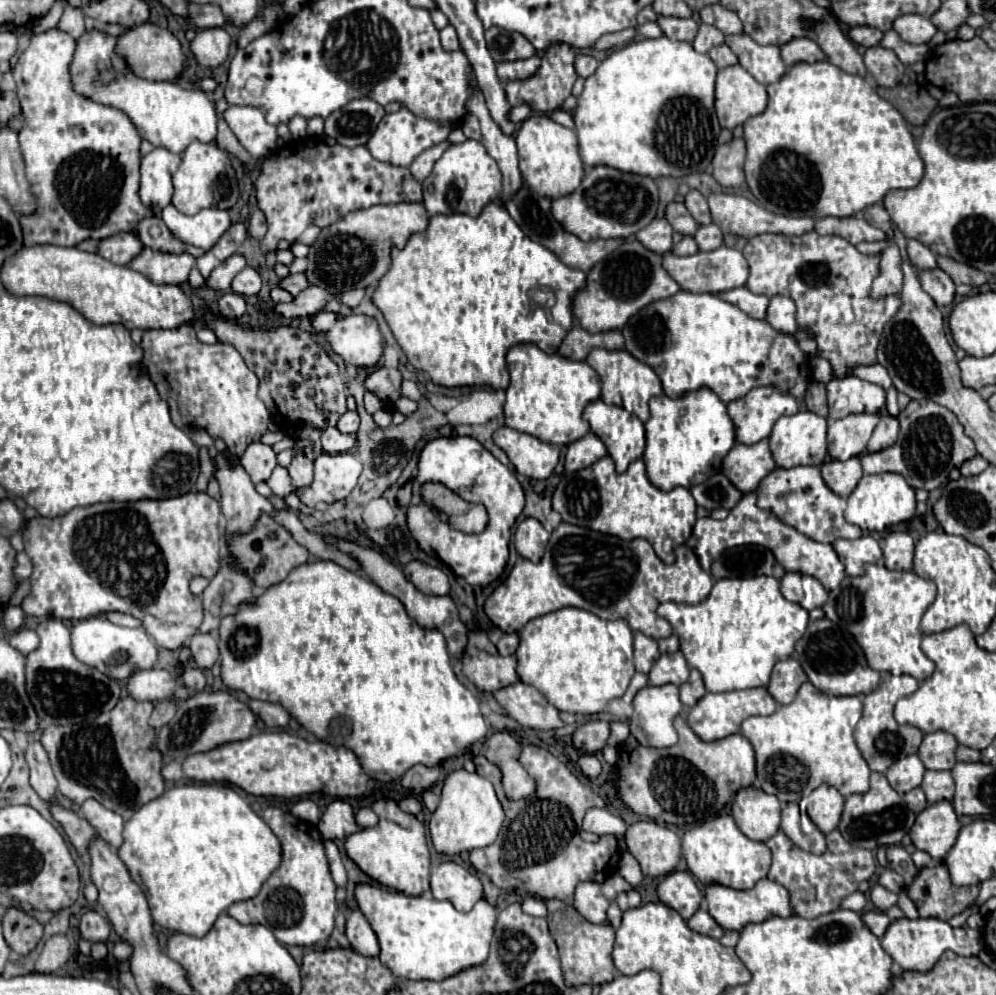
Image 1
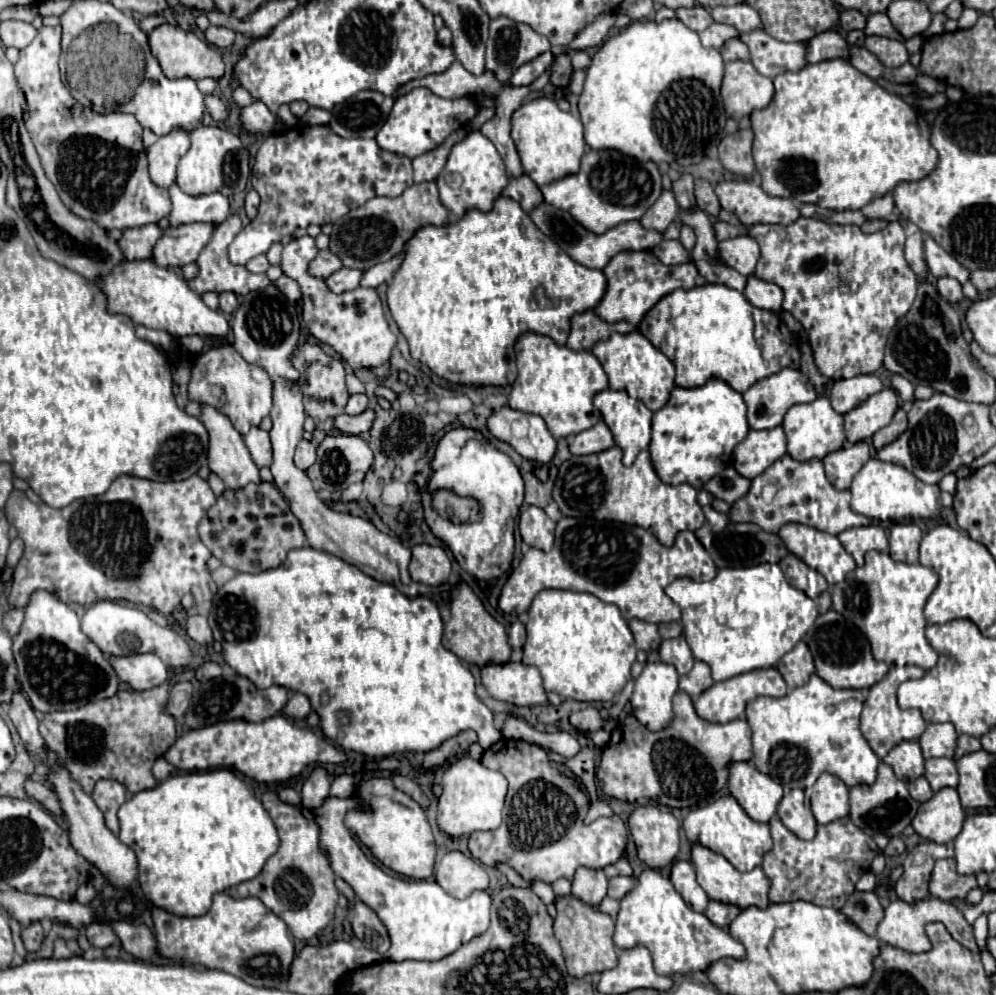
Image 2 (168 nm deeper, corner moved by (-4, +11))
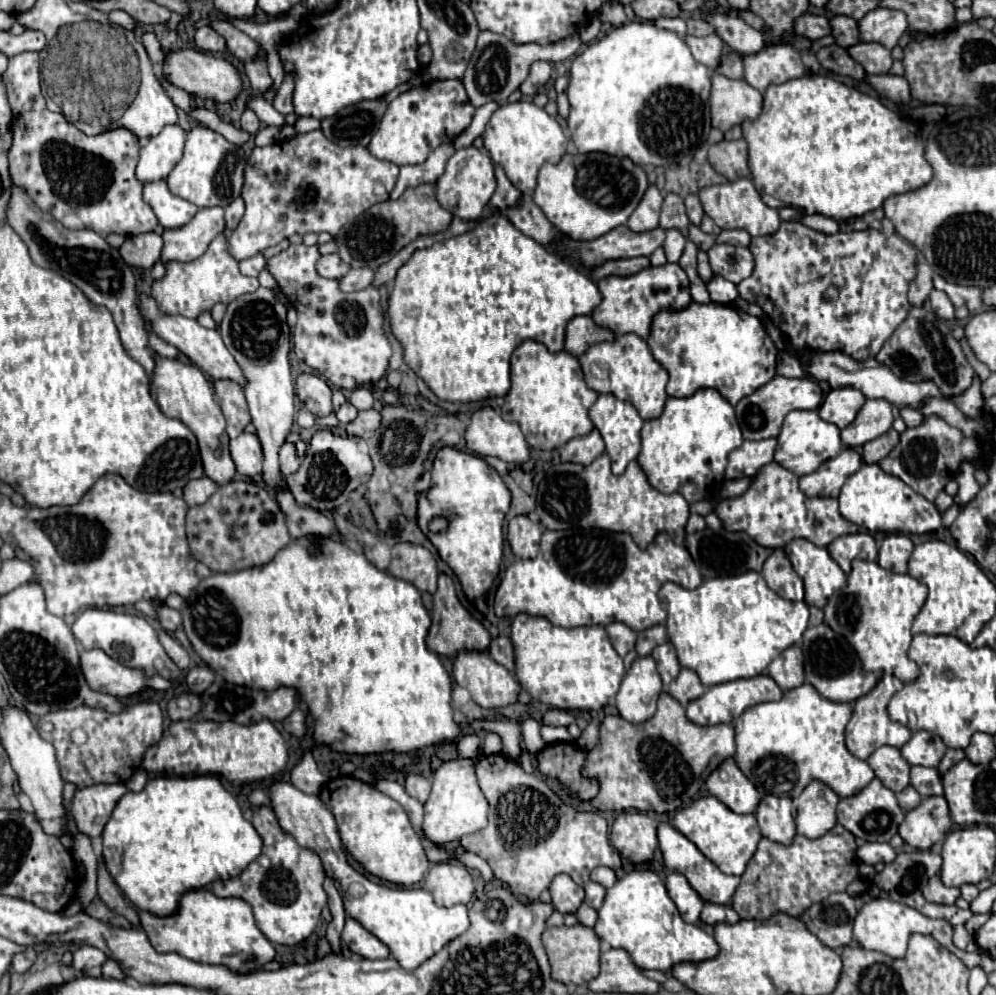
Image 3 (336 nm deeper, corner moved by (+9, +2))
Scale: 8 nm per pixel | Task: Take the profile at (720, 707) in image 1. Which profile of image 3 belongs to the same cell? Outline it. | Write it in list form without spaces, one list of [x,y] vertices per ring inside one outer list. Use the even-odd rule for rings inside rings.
[[[757,675],[751,679],[737,679],[721,685],[713,685],[707,689],[707,693],[687,705],[687,717],[695,721],[697,725],[717,725],[717,723],[731,723],[737,719],[747,707],[753,707],[757,703],[765,701],[779,701],[783,691],[769,675]]]

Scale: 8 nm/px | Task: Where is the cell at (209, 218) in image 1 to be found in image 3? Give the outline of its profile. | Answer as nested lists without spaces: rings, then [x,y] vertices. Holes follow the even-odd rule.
[[[163,179],[147,183],[143,189],[143,199],[153,207],[159,223],[165,229],[177,229],[179,225],[185,225],[199,209],[197,205],[173,195]]]

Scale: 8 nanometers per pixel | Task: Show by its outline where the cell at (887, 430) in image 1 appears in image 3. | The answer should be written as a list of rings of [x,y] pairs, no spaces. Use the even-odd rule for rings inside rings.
[[[889,429],[885,435],[867,441],[863,445],[863,461],[865,463],[879,463],[883,457],[887,457],[887,453],[891,453],[891,449],[899,443],[899,433],[895,429]]]

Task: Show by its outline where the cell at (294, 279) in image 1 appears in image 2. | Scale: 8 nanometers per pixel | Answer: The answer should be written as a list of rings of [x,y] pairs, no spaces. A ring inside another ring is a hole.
[[[322,250],[318,252],[318,256],[310,262],[308,266],[308,272],[314,276],[314,278],[328,278],[332,272],[340,270],[342,264],[340,260],[336,260],[336,256],[332,256],[328,250]]]

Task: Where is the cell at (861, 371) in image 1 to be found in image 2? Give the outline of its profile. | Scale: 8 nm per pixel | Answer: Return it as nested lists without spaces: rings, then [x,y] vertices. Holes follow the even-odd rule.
[[[892,374],[892,388],[898,392],[898,396],[902,400],[914,400],[912,392],[914,392],[914,384],[908,382],[904,376],[900,374]]]

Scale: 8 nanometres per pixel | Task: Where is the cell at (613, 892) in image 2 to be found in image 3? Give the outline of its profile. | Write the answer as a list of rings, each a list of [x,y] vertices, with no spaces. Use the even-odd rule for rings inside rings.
[[[589,881],[583,885],[583,889],[585,889],[585,903],[593,909],[599,909],[599,905],[603,903],[603,897],[605,897],[605,887]]]

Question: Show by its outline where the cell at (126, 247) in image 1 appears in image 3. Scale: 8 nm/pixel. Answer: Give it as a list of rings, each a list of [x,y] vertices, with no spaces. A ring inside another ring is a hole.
[[[141,233],[135,237],[127,237],[121,245],[119,253],[127,261],[127,265],[151,269],[161,259],[163,239],[157,233]]]

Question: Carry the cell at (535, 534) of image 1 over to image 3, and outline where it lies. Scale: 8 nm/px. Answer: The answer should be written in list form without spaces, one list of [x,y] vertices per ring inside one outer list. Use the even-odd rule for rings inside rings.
[[[517,515],[509,521],[509,545],[521,559],[533,559],[539,553],[539,539],[543,531],[539,523],[533,523],[527,515]]]

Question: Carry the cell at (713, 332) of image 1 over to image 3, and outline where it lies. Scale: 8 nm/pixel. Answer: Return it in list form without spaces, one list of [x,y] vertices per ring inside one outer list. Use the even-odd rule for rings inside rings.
[[[691,303],[681,311],[661,311],[653,319],[647,339],[653,357],[667,369],[667,393],[671,397],[689,397],[697,389],[717,389],[731,405],[763,387],[775,377],[777,349],[763,323],[743,311],[719,303]]]

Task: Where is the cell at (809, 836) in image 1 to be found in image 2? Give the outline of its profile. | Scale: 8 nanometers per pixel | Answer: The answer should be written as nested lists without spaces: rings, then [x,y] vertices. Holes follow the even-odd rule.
[[[792,790],[786,794],[778,806],[778,816],[782,824],[794,832],[802,840],[812,840],[816,836],[818,822],[810,808],[804,804],[804,792],[802,790]],[[798,792],[798,794],[794,794]]]

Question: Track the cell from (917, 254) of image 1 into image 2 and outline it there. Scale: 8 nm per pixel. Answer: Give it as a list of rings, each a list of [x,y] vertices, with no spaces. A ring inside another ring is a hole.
[[[924,236],[924,258],[926,258],[928,270],[936,278],[952,276],[962,284],[968,280],[970,272],[956,258],[952,258],[940,244],[936,244],[936,240],[930,236]]]

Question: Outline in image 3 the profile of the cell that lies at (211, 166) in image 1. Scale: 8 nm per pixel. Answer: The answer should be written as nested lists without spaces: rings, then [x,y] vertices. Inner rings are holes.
[[[197,125],[187,133],[183,159],[169,173],[167,185],[171,193],[195,203],[197,207],[211,207],[211,205],[227,207],[233,199],[241,195],[245,163],[247,155],[241,147],[229,143],[223,135],[211,131],[209,127]]]

